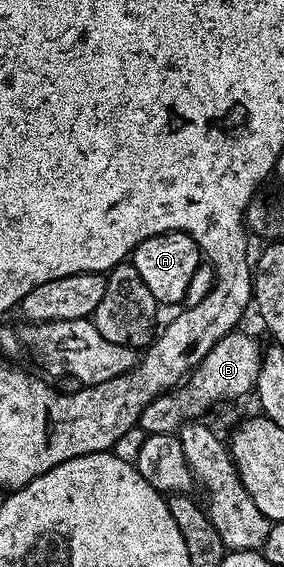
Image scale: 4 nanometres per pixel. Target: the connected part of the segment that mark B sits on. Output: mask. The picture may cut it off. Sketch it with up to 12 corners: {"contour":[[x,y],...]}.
{"contour":[[226,334],[174,391],[138,427],[175,434],[259,381],[261,346]]}

